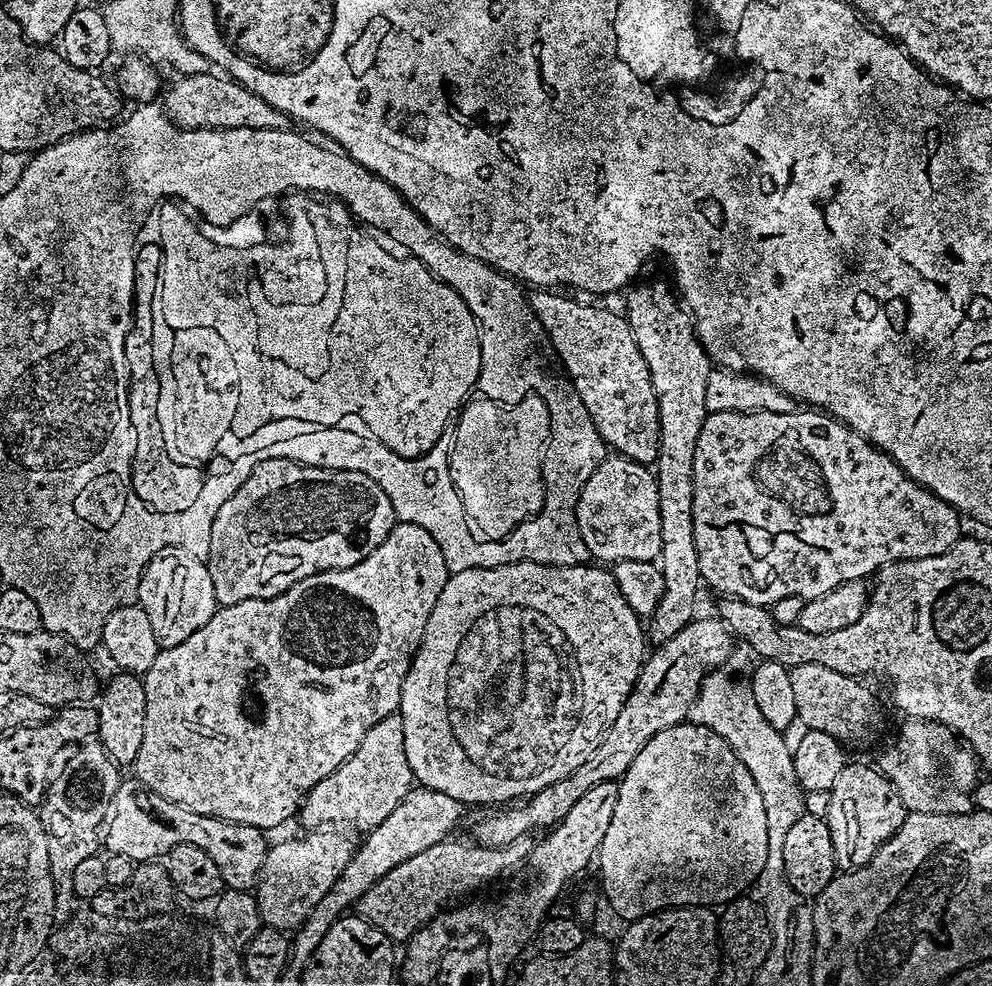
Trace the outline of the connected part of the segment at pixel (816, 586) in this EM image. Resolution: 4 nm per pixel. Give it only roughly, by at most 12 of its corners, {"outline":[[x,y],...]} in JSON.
{"outline":[[819,410],[710,412],[700,579],[771,606],[961,539]]}

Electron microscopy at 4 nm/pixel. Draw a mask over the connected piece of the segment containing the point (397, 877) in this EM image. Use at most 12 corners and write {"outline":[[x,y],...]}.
{"outline":[[449,838],[394,866],[354,906],[406,942],[453,902],[527,861]]}

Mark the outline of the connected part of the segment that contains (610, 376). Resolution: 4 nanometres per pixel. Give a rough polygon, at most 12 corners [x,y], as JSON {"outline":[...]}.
{"outline":[[546,288],[528,306],[615,455],[658,458],[627,315]]}

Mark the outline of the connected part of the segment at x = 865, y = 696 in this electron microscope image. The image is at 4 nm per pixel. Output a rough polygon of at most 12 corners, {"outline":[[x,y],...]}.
{"outline":[[790,669],[796,720],[845,746],[872,740],[880,704],[855,676]]}

